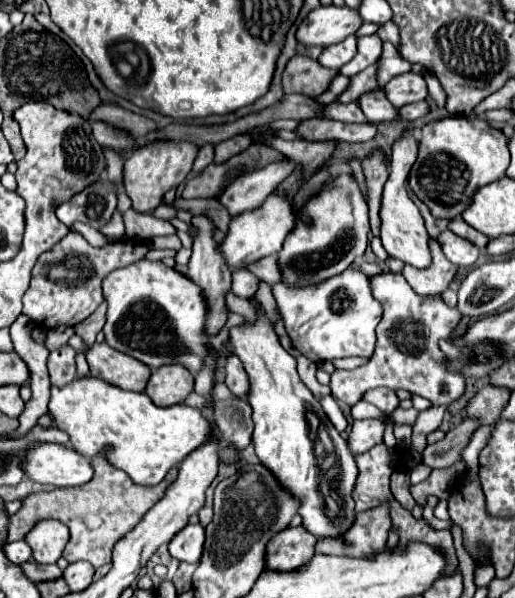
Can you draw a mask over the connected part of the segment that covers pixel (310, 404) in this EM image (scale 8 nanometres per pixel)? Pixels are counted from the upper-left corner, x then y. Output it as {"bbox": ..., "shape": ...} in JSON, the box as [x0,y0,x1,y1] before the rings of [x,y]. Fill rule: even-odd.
{"bbox":[231,301,358,539],"shape":[[[251,301],[257,309],[257,323],[231,329],[231,343],[235,355],[243,361],[245,371],[251,379],[251,391],[249,391],[249,403],[253,407],[253,445],[259,461],[275,475],[279,485],[287,489],[295,499],[301,501],[297,513],[303,517],[303,527],[315,535],[317,539],[325,537],[339,537],[335,523],[325,515],[325,499],[319,493],[319,481],[323,473],[317,467],[315,457],[315,443],[317,441],[332,441],[334,453],[339,461],[339,495],[345,497],[347,511],[343,511],[343,533],[353,525],[355,521],[355,503],[352,498],[355,479],[358,469],[355,465],[355,457],[351,449],[347,447],[347,441],[337,433],[337,429],[331,425],[327,415],[323,413],[319,401],[311,395],[311,391],[303,385],[303,381],[297,375],[297,361],[291,357],[279,343],[277,333],[273,331],[265,311],[257,301]]]}

